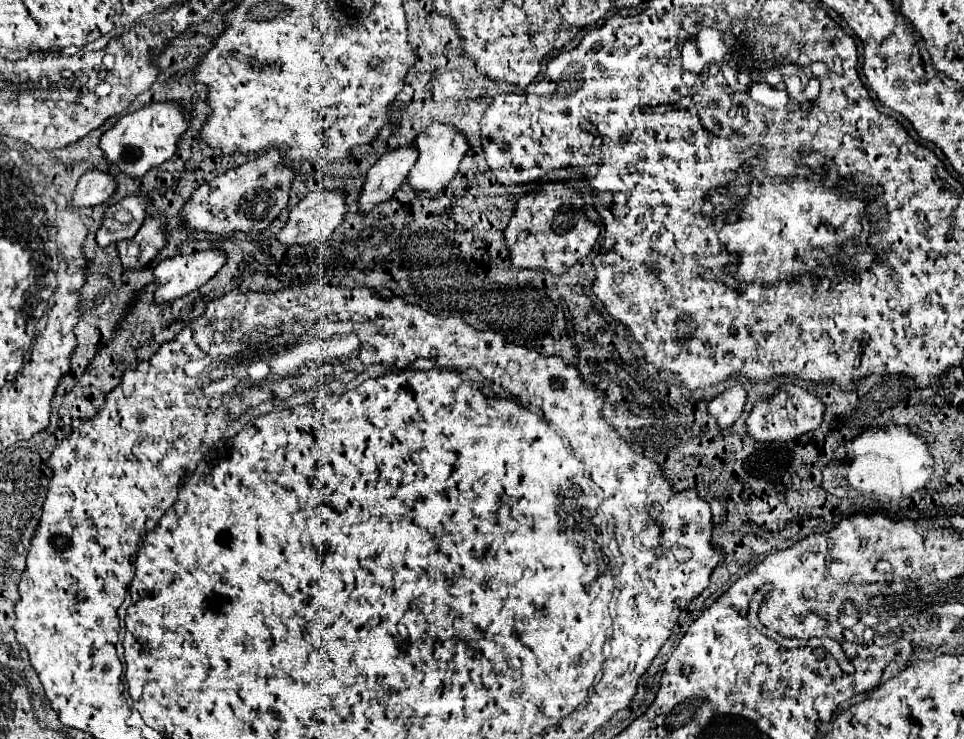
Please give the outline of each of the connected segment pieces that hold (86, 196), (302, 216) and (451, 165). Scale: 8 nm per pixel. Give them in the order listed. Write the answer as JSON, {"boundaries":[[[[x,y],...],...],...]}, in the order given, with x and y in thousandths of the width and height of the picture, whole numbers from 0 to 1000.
{"boundaries":[[[[93,230],[83,241],[73,279],[77,284],[83,284],[83,281],[93,281],[93,279],[106,276],[118,263],[118,257],[120,257],[120,246],[114,235]]],[[[330,257],[322,260],[317,268],[313,268],[303,284],[297,306],[288,317],[288,327],[293,333],[305,333],[305,330],[328,330],[328,327],[338,327],[338,322],[353,306],[355,292],[359,287],[357,279],[357,263],[355,257]]],[[[448,165],[440,179],[434,181],[432,200],[434,200],[434,217],[432,217],[429,227],[423,233],[423,249],[436,263],[452,268],[454,263],[459,263],[465,254],[465,246],[475,235],[475,222],[488,198],[475,173],[463,171],[456,165]]]]}

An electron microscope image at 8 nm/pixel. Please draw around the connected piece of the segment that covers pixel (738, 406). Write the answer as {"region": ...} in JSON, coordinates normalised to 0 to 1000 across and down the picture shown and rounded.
{"region":[[[759,522],[734,547],[734,560],[743,568],[747,582],[753,582],[757,579],[757,574],[761,574],[768,566],[772,555],[772,544],[774,544],[772,525]]]}

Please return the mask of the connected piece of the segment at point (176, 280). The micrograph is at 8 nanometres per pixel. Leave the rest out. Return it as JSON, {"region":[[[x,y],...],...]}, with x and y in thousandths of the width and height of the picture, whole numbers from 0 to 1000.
{"region":[[[212,338],[197,346],[178,346],[160,363],[162,411],[183,406],[214,384],[234,355],[232,341]]]}

